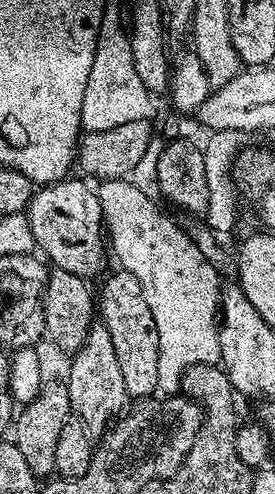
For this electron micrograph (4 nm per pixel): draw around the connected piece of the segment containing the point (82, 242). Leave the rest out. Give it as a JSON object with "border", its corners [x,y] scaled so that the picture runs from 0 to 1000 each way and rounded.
{"border":[[[229,362],[200,366],[189,374],[149,377],[109,405],[109,417],[95,421],[95,441],[116,460],[127,498],[145,506],[149,518],[200,545],[262,549],[262,557],[291,557],[316,565],[342,559],[385,536],[385,512],[393,520],[393,480],[378,470],[378,441],[364,403],[338,381],[309,374],[316,368],[255,366]]]}

